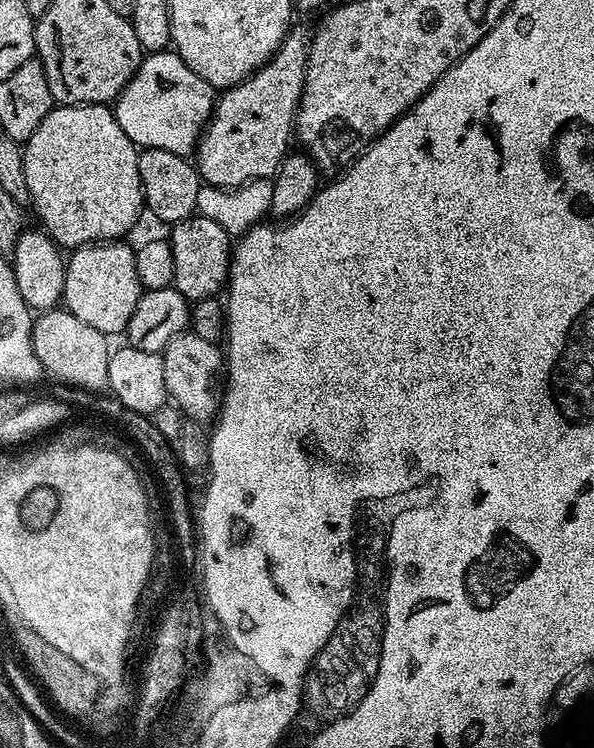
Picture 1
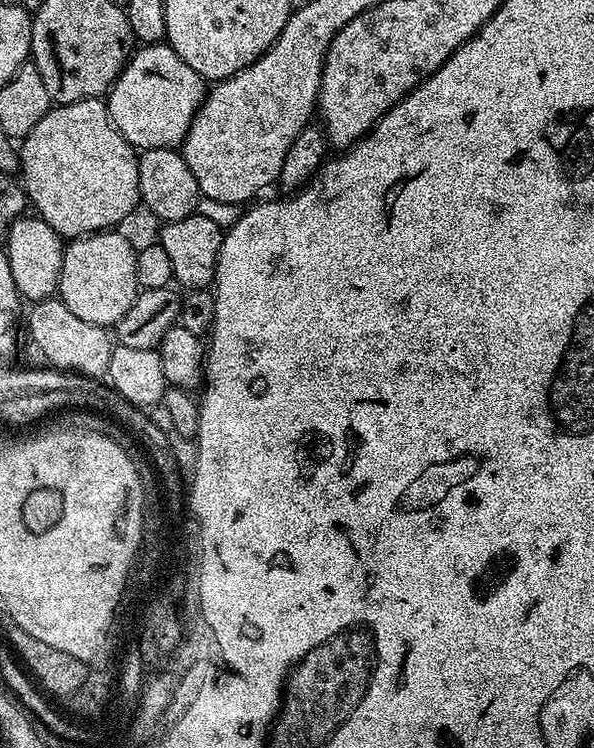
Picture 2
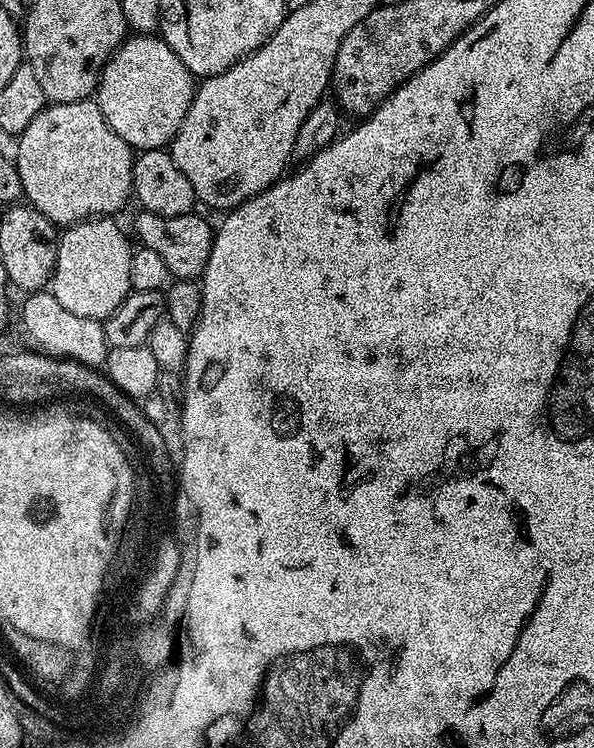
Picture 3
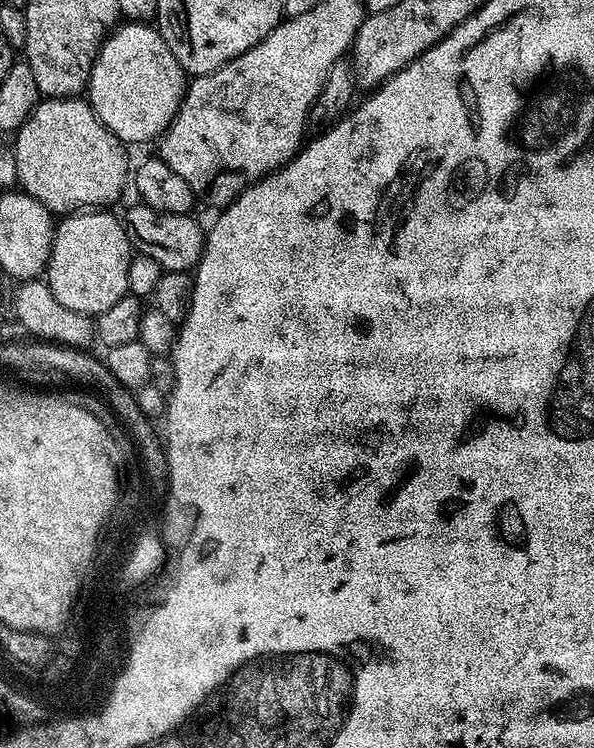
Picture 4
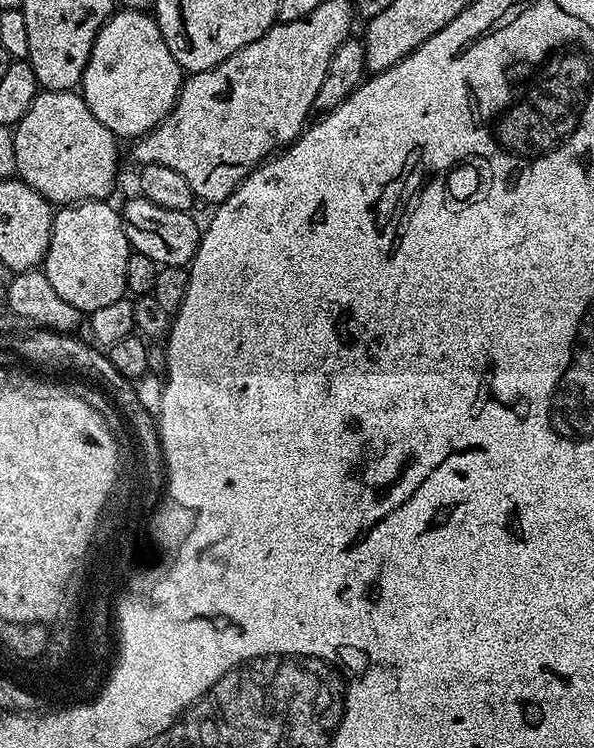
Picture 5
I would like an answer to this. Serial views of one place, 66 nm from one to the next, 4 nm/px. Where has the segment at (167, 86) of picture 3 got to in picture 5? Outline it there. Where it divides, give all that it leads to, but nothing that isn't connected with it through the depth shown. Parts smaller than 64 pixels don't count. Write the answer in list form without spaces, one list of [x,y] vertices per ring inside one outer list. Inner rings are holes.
[[[116,10],[113,11],[112,16],[103,24],[99,34],[96,36],[96,41],[92,47],[92,53],[86,62],[86,70],[84,71],[84,78],[82,81],[82,95],[86,102],[86,106],[90,106],[90,114],[94,114],[94,118],[98,118],[98,122],[102,122],[102,126],[106,126],[106,130],[110,130],[117,138],[124,138],[124,136],[139,138],[152,131],[152,129],[160,127],[160,123],[169,116],[172,112],[172,107],[176,105],[176,99],[180,93],[180,86],[184,83],[185,79],[185,73],[178,66],[174,54],[170,54],[170,50],[162,38],[160,27],[156,25],[155,19],[144,10]]]

